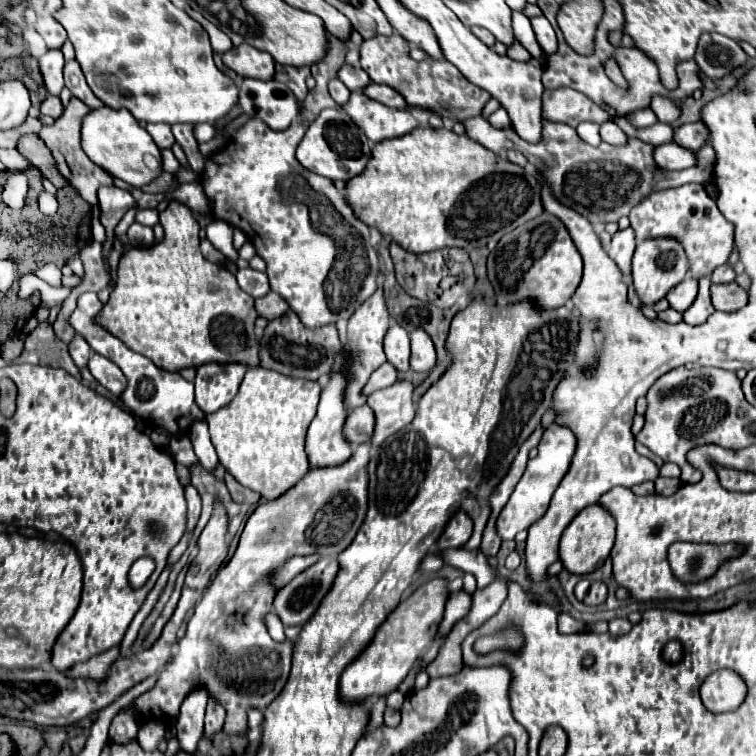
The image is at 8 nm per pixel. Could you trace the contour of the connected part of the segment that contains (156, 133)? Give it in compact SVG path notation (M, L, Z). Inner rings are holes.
M149 124L147 128L153 128L153 142L157 144L159 150L165 150L165 148L171 148L175 144L175 136L171 134L171 126L167 124Z

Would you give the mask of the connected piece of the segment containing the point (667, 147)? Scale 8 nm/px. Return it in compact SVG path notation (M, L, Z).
M675 142L661 144L655 148L655 162L663 170L685 170L697 164L697 156L693 150L677 146Z

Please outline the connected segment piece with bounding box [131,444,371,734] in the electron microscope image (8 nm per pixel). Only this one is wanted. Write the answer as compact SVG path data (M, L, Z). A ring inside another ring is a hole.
M359 444L353 452L353 456L339 466L327 466L327 468L311 468L293 488L283 492L275 500L267 500L259 504L253 514L249 516L239 546L233 554L233 558L227 562L225 568L221 568L221 574L217 574L211 580L211 592L203 596L201 604L195 608L190 619L185 635L178 640L178 649L175 655L167 662L159 678L151 690L137 696L131 706L138 712L138 717L145 719L154 718L159 721L171 720L179 716L181 702L187 694L187 690L203 686L211 698L215 698L225 710L225 734L243 734L247 730L247 710L249 708L265 708L271 704L279 692L283 690L289 668L291 668L291 642L277 644L271 640L265 616L271 610L271 602L275 596L275 570L283 566L285 560L291 556L337 556L343 552L351 540L355 538L359 526L363 524L365 512L367 512L367 462L369 462L369 450L371 444Z

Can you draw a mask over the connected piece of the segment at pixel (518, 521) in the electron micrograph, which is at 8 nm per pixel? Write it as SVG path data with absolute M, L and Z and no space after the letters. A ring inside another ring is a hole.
M553 422L545 430L545 434L543 434L543 438L539 442L539 454L537 454L537 458L533 458L533 460L527 462L525 474L521 476L521 480L515 486L509 502L505 504L503 512L499 514L497 532L499 532L499 536L503 540L513 540L517 536L517 532L527 530L533 522L537 522L541 518L541 514L545 514L553 492L557 490L559 482L563 480L563 476L567 474L567 470L571 466L571 458L575 454L575 446L577 446L577 438L575 438L575 432L569 426Z

